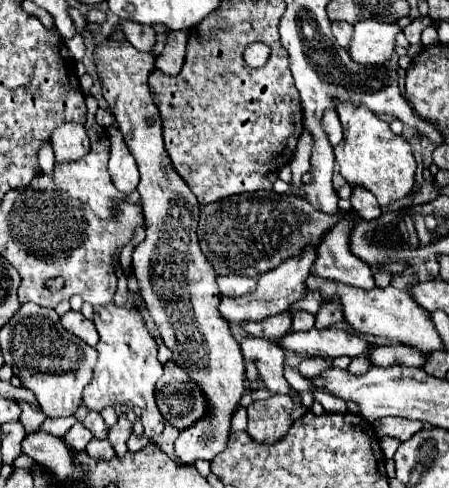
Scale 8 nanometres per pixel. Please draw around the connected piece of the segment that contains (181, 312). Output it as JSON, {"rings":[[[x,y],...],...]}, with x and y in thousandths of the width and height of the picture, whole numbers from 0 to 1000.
{"rings":[[[232,84],[227,96],[214,96],[214,137],[227,166],[227,195],[245,215],[245,227],[254,232],[263,268],[276,281],[276,293],[285,297],[294,322],[303,326],[307,350],[312,350],[312,416],[325,445],[325,490],[298,506],[294,523],[294,551],[312,580],[316,613],[325,617],[325,633],[334,637],[334,650],[365,699],[365,707],[383,719],[383,736],[396,752],[405,752],[423,777],[450,797],[450,809],[463,826],[459,850],[428,867],[423,875],[401,883],[401,895],[392,900],[392,945],[423,953],[437,941],[472,945],[490,924],[499,924],[508,895],[512,895],[512,863],[530,834],[535,814],[543,809],[543,736],[530,699],[517,691],[508,662],[490,654],[486,621],[490,621],[490,596],[481,584],[481,555],[454,527],[441,502],[437,465],[445,445],[445,416],[419,387],[419,379],[392,359],[374,314],[365,309],[361,289],[361,260],[356,260],[356,236],[347,227],[347,215],[330,186],[330,158],[343,145],[347,117],[339,109],[312,109],[303,105],[285,84],[254,88]]]}

